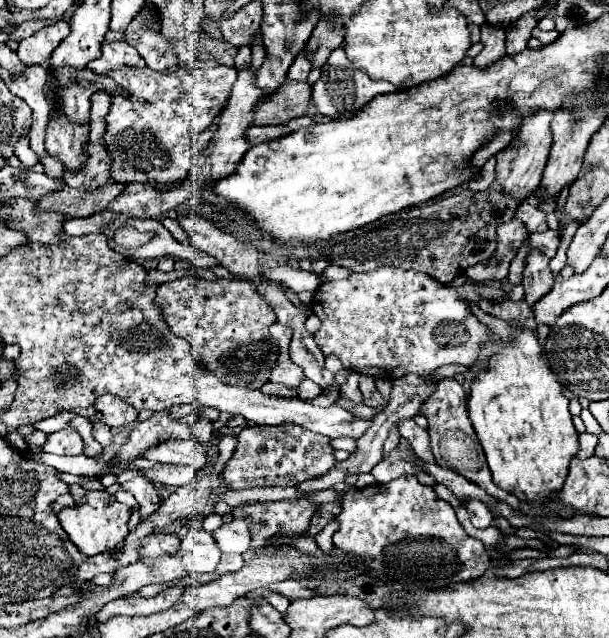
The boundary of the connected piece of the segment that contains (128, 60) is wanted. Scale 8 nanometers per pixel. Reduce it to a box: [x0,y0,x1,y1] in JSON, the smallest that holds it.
[87,41,145,75]

